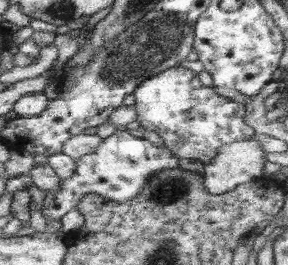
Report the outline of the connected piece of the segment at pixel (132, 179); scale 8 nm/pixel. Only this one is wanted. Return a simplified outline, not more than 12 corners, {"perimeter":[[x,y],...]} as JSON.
{"perimeter":[[119,130],[76,159],[45,192],[59,221],[89,194],[132,200],[158,171],[179,167],[165,143]]}

